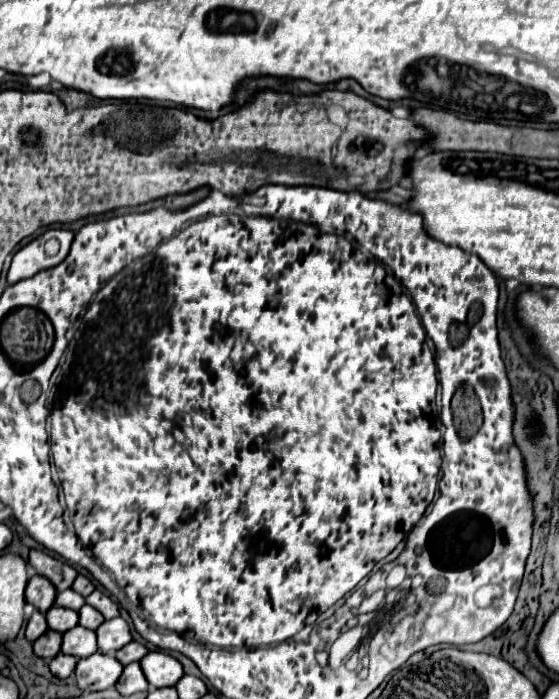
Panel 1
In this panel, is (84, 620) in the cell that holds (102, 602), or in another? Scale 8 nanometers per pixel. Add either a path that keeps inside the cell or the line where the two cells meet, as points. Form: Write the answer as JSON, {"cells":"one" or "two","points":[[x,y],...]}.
{"cells":"two","points":[[86,603],[89,603],[91,606],[93,606],[93,608],[99,610],[99,612],[101,612],[101,614],[103,614],[103,616],[106,619]]}

